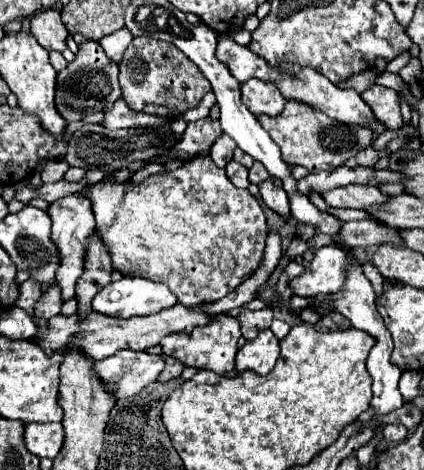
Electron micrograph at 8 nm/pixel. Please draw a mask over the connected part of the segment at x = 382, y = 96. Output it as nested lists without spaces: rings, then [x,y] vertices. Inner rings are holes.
[[[374,85],[374,87],[366,89],[362,93],[362,97],[370,105],[370,109],[376,113],[376,117],[380,117],[380,121],[384,121],[384,125],[388,129],[402,127],[404,121],[400,115],[400,101],[398,101],[398,93],[394,89]]]

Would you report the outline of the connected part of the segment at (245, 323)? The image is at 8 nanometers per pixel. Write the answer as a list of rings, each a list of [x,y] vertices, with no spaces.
[[[244,309],[236,319],[242,325],[242,335],[246,339],[254,339],[260,331],[270,329],[272,309],[260,309],[260,311],[248,311],[248,309]]]

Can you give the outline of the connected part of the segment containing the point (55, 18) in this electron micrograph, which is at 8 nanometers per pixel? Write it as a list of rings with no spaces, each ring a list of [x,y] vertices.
[[[48,9],[48,11],[42,11],[36,17],[32,17],[32,35],[46,49],[64,51],[68,31],[66,31],[66,25],[62,23],[60,11]]]

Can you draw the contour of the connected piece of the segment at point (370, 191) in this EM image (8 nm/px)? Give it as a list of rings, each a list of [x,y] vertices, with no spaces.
[[[348,185],[344,189],[332,189],[322,197],[330,207],[352,207],[352,209],[370,209],[374,205],[384,205],[390,201],[390,195],[370,185]]]

